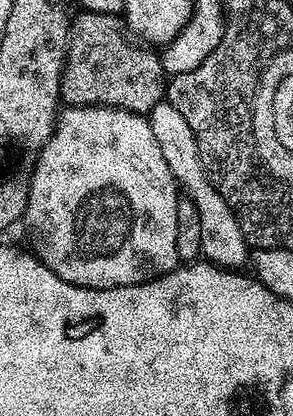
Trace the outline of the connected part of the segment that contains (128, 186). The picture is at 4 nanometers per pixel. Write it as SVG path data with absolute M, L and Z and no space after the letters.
M66 106L57 115L54 130L49 140L38 154L34 163L34 171L30 173L30 191L24 215L26 230L30 233L33 253L60 280L73 286L87 286L93 290L107 290L117 286L138 286L142 282L151 282L161 274L178 269L178 253L176 252L176 208L180 197L180 187L175 182L164 155L160 153L160 144L156 144L156 136L152 136L149 117L133 114L127 110L117 110L114 106Z

